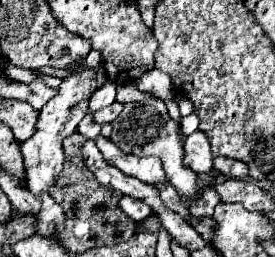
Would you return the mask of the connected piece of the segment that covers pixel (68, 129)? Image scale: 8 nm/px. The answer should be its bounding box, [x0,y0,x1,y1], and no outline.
[20,58,96,194]

